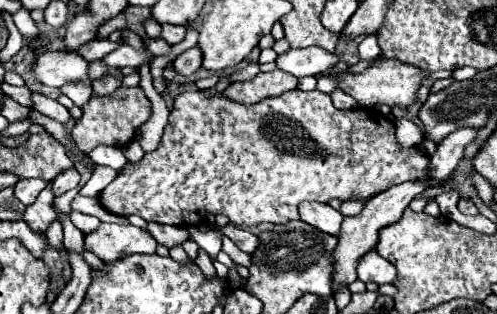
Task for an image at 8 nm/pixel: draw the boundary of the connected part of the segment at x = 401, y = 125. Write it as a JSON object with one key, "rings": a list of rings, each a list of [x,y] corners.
{"rings":[[[399,118],[395,122],[396,128],[396,142],[400,148],[410,150],[410,148],[418,148],[424,140],[422,132],[418,130],[418,126],[411,120],[406,118]]]}

